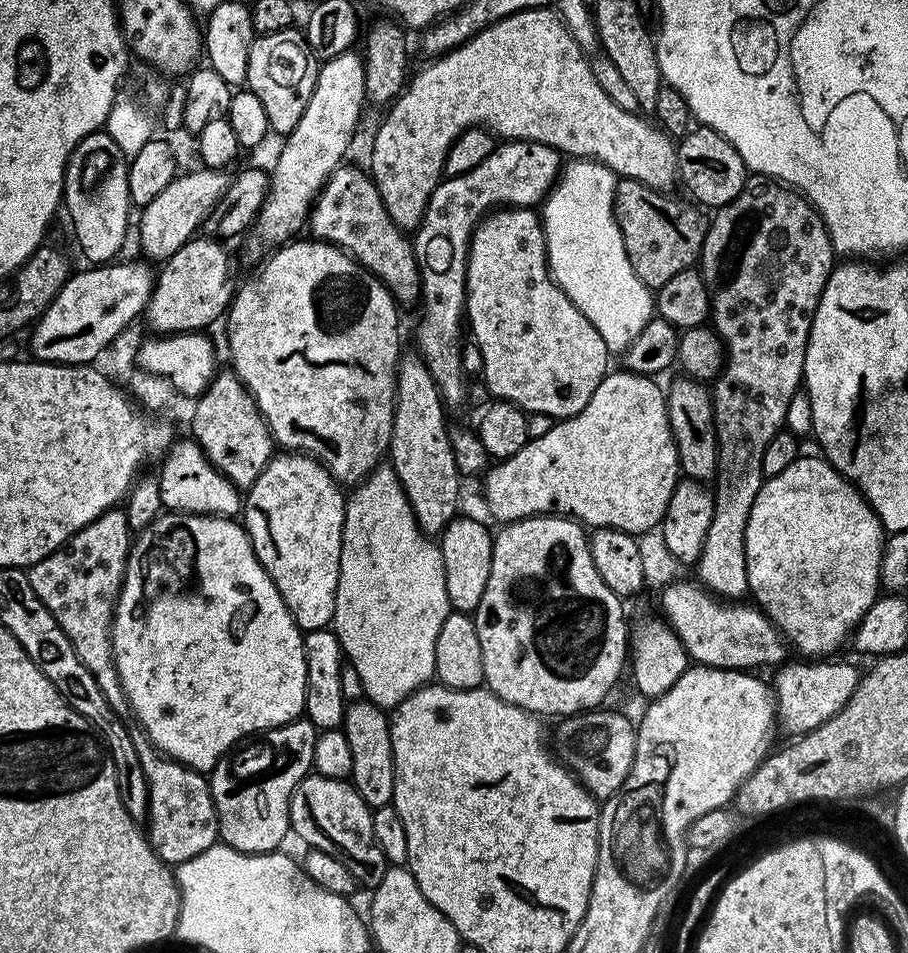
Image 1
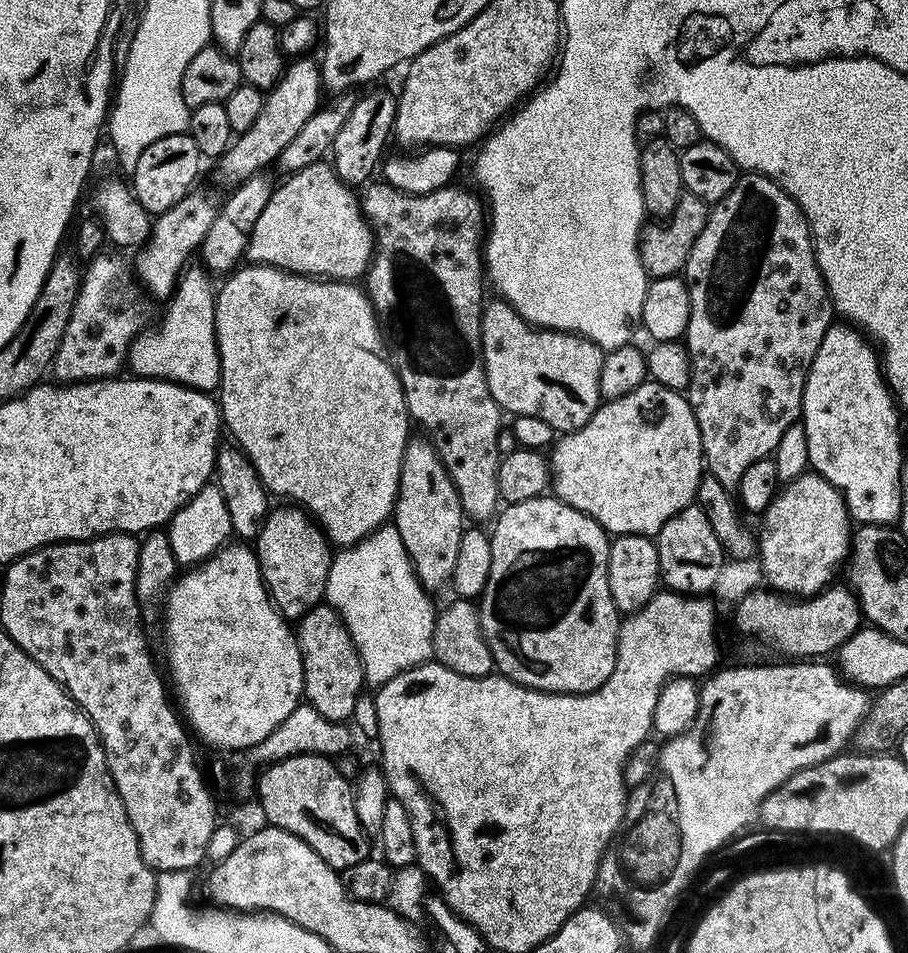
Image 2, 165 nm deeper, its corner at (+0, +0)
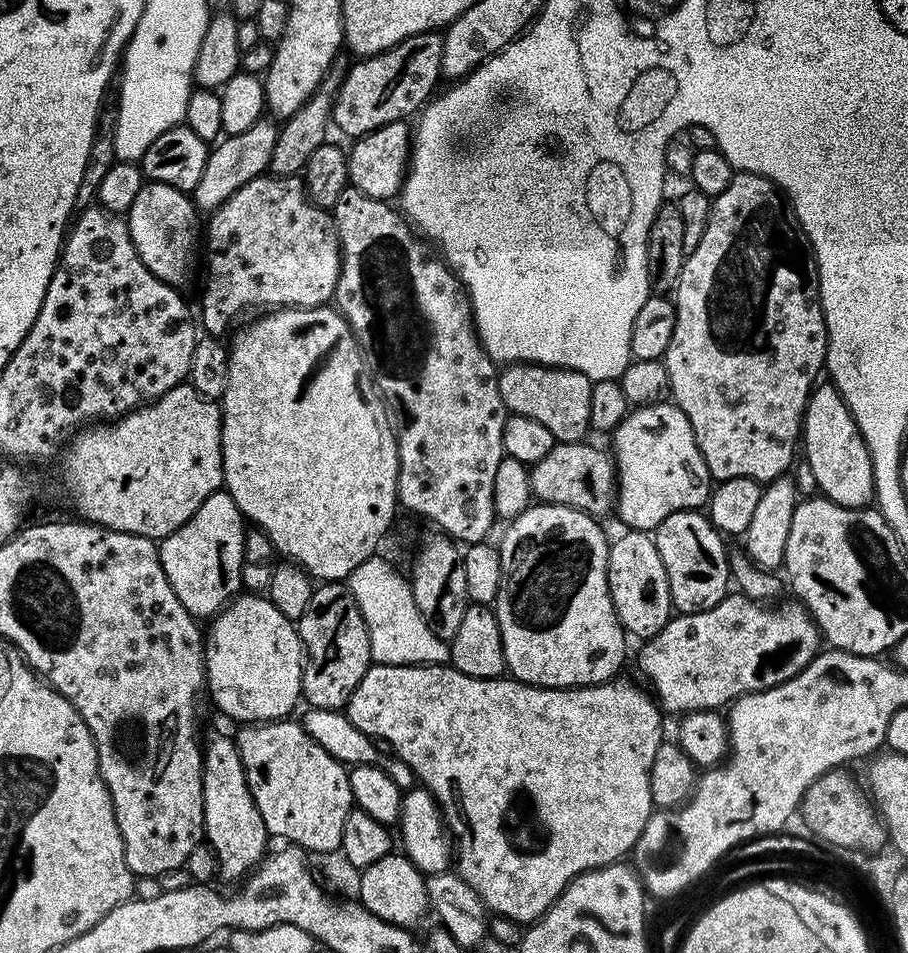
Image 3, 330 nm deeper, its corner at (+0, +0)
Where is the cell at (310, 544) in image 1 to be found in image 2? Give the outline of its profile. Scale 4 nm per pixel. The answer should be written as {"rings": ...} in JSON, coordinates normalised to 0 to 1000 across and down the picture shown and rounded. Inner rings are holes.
{"rings":[[[301,532],[289,556],[281,565],[280,578],[286,591],[286,601],[295,623],[308,645],[318,653],[328,653],[357,630],[359,607],[363,602],[367,576],[356,554],[333,533]]]}

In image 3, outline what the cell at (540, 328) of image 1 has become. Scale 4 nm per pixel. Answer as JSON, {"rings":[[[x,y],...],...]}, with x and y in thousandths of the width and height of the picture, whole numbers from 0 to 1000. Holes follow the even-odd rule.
{"rings":[[[561,382],[550,391],[553,422],[566,437],[588,439],[610,455],[610,460],[619,466],[637,466],[650,453],[650,409],[653,400],[645,392],[633,390],[627,386],[602,386],[600,382]]]}

